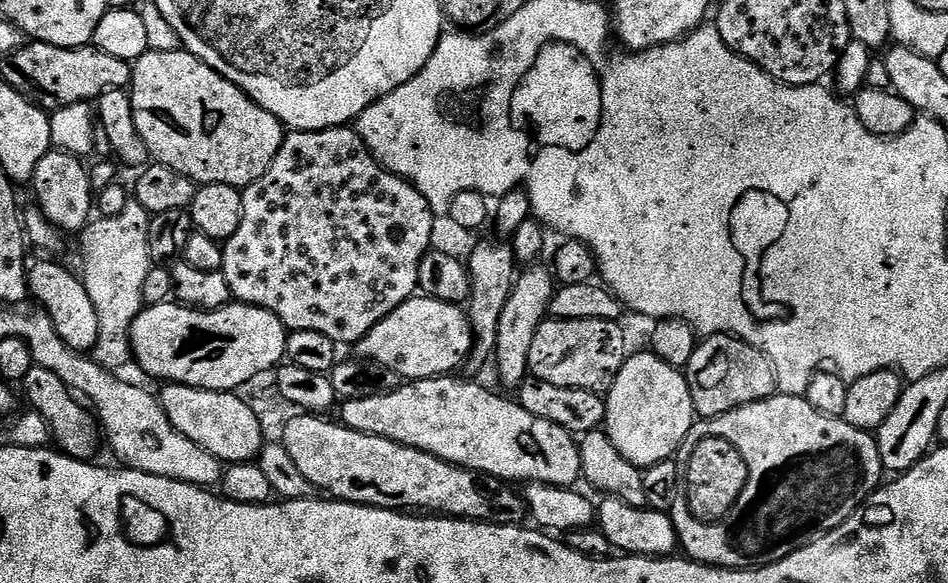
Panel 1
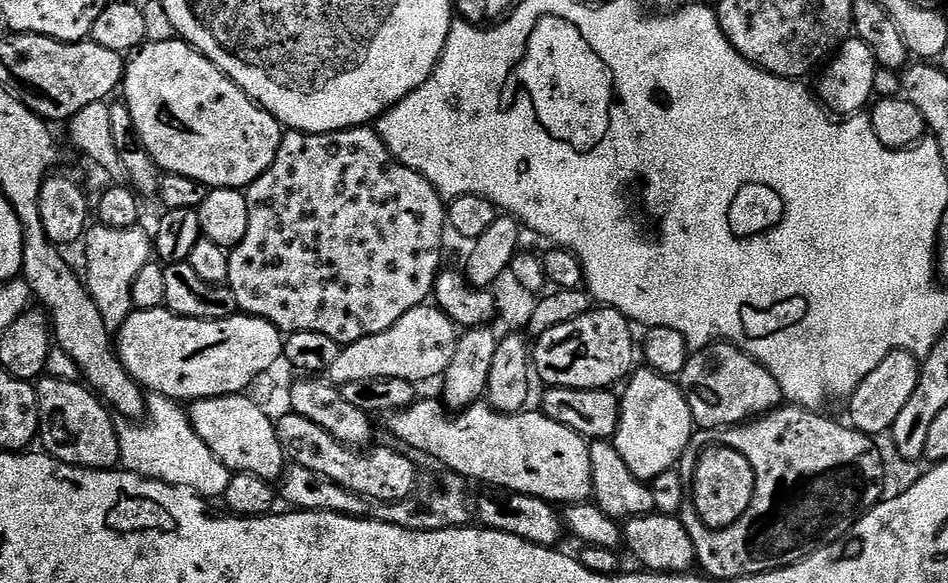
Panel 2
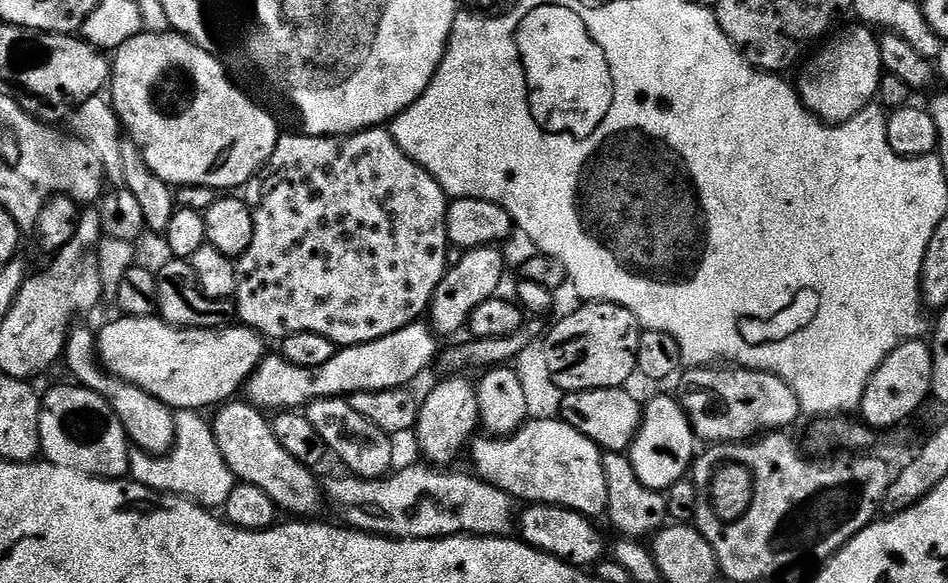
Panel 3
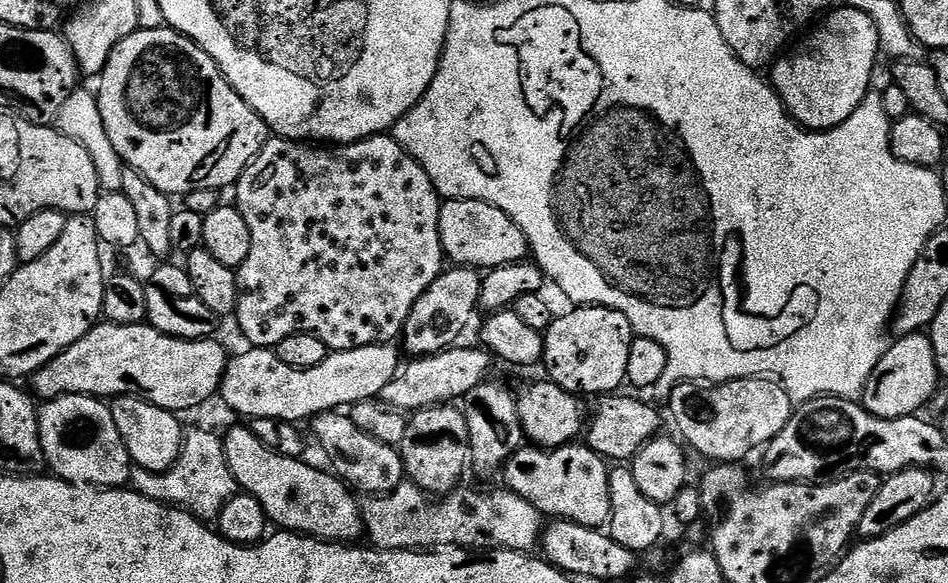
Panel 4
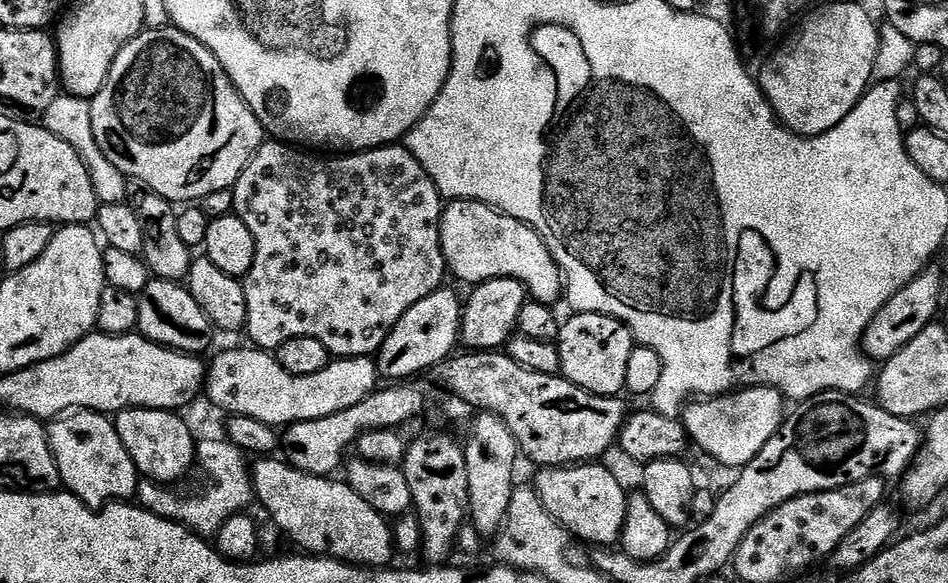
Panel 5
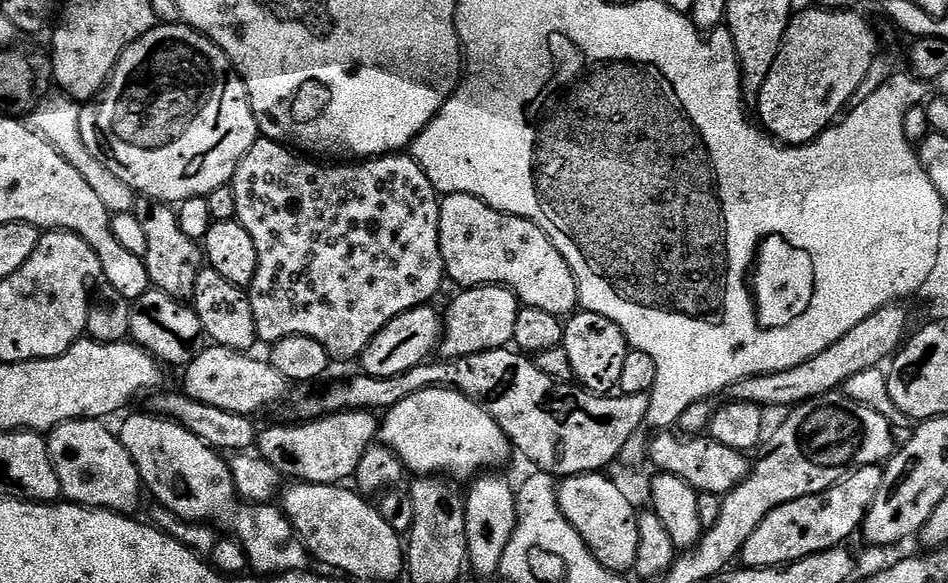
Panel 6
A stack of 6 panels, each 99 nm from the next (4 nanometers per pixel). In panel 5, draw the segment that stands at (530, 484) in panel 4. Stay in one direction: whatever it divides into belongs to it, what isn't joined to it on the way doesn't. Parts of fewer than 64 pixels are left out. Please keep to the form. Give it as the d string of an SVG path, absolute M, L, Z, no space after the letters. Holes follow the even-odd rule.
M600 462L569 464L559 468L541 467L534 481L542 506L572 533L577 541L586 540L590 546L612 546L619 541L626 522L629 493L620 480Z

